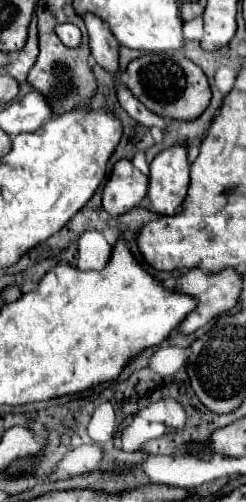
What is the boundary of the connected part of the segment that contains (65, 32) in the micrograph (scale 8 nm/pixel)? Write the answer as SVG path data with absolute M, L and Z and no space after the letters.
M63 23L55 27L57 37L61 39L62 43L69 48L76 48L80 45L82 33L80 29L73 23Z

